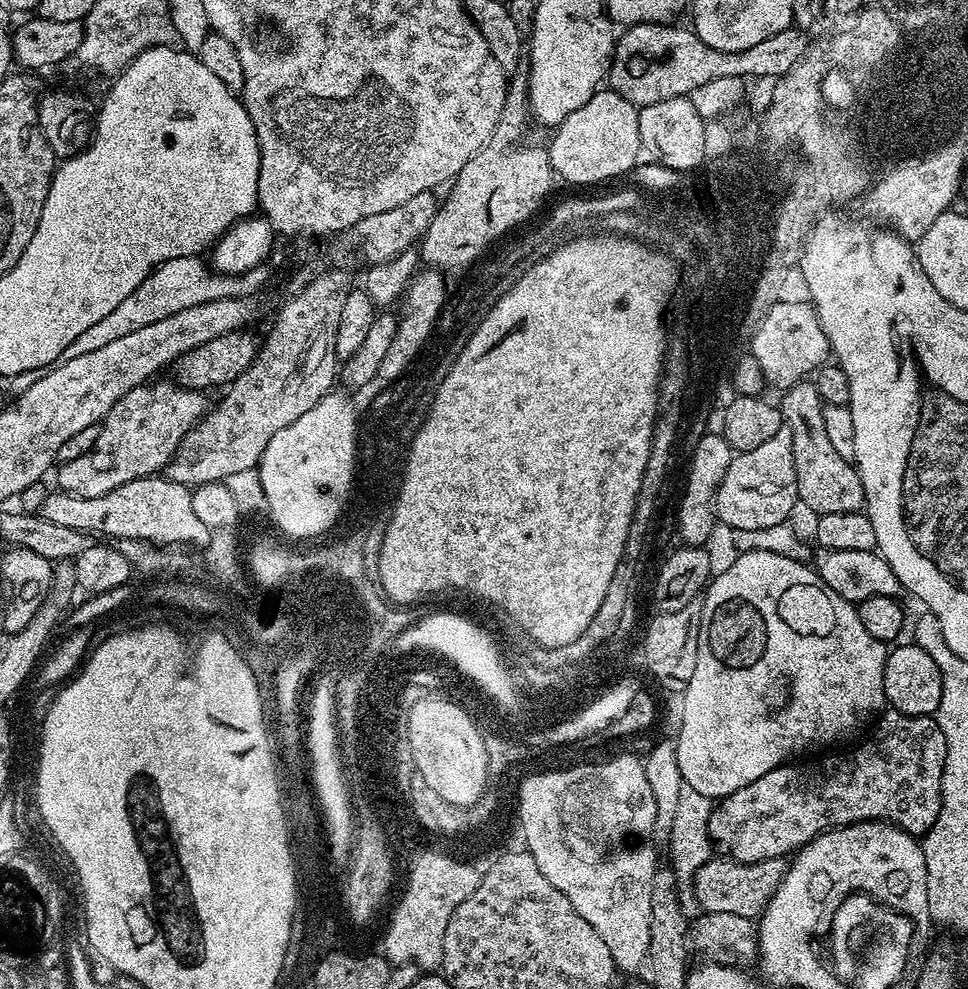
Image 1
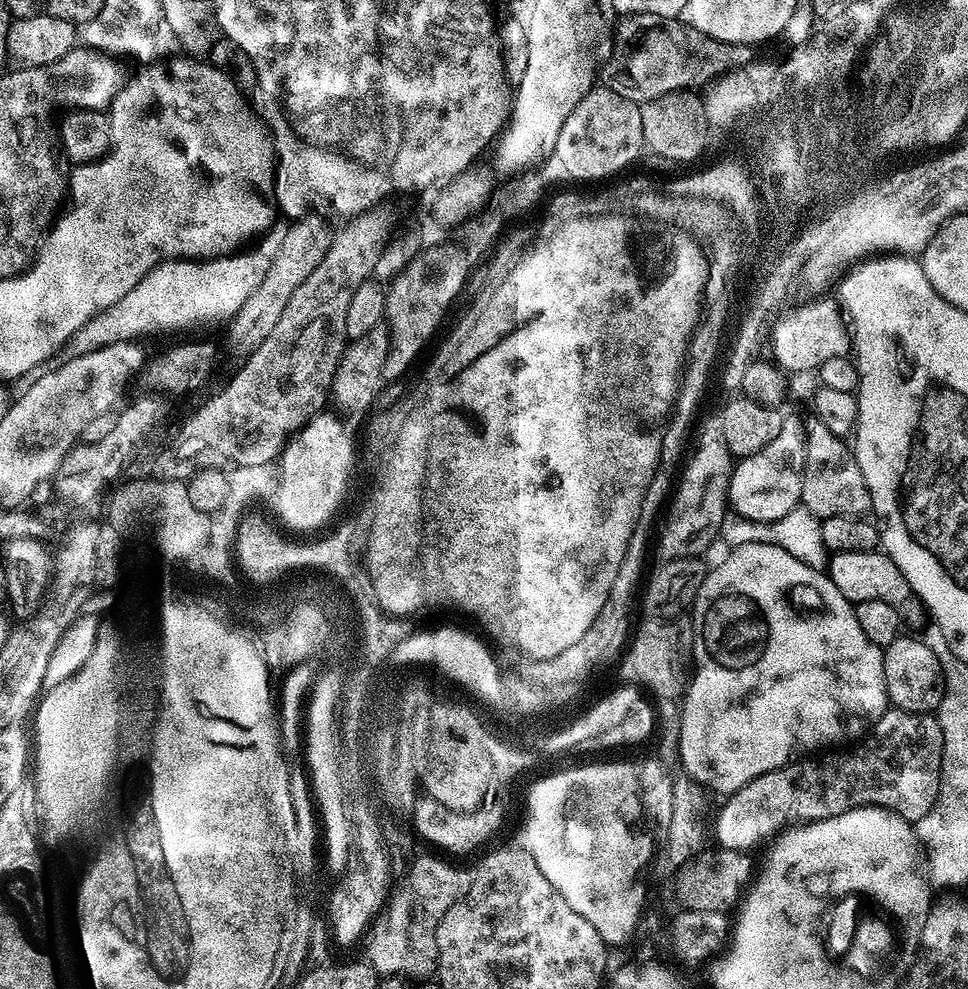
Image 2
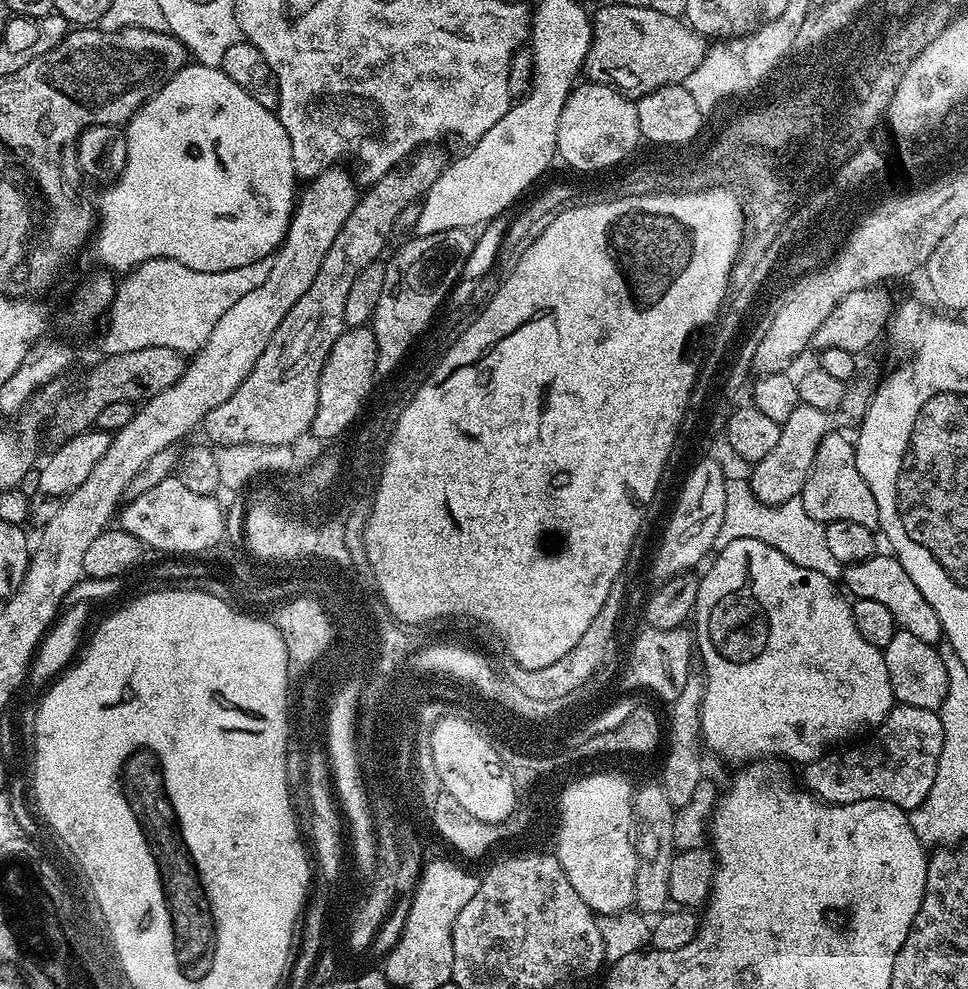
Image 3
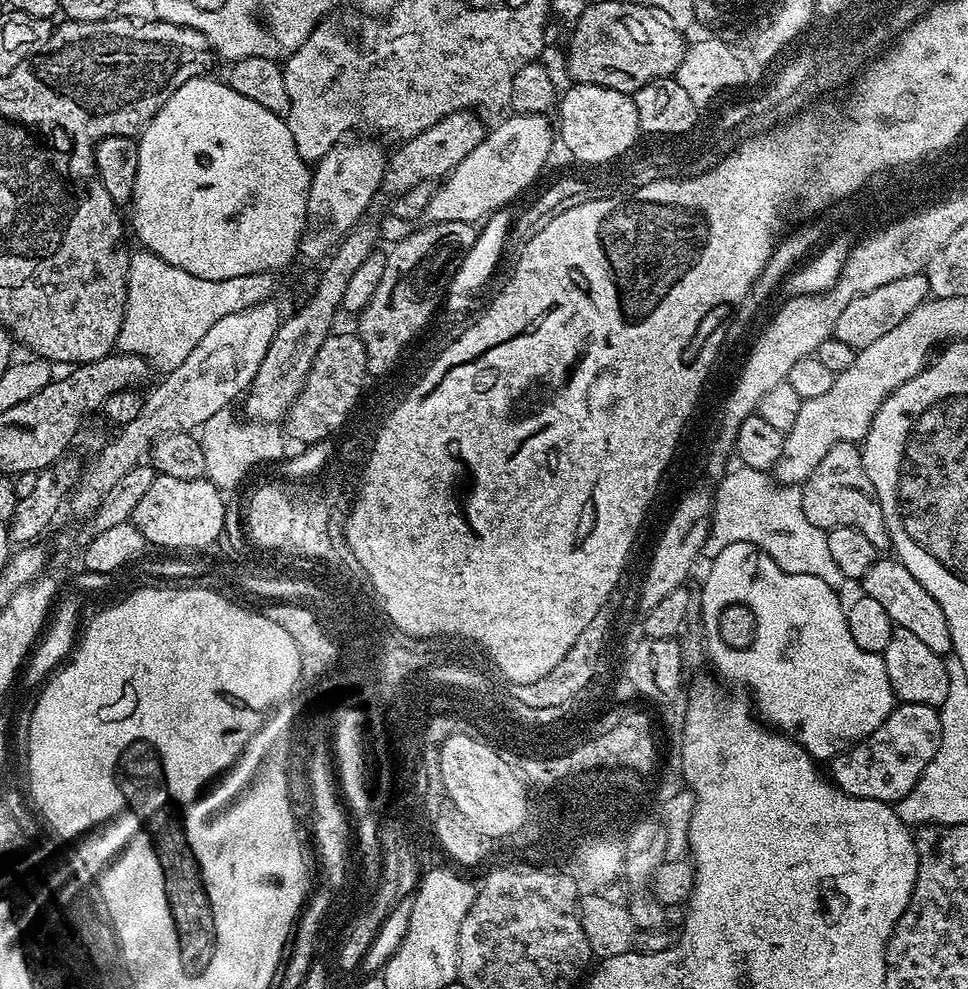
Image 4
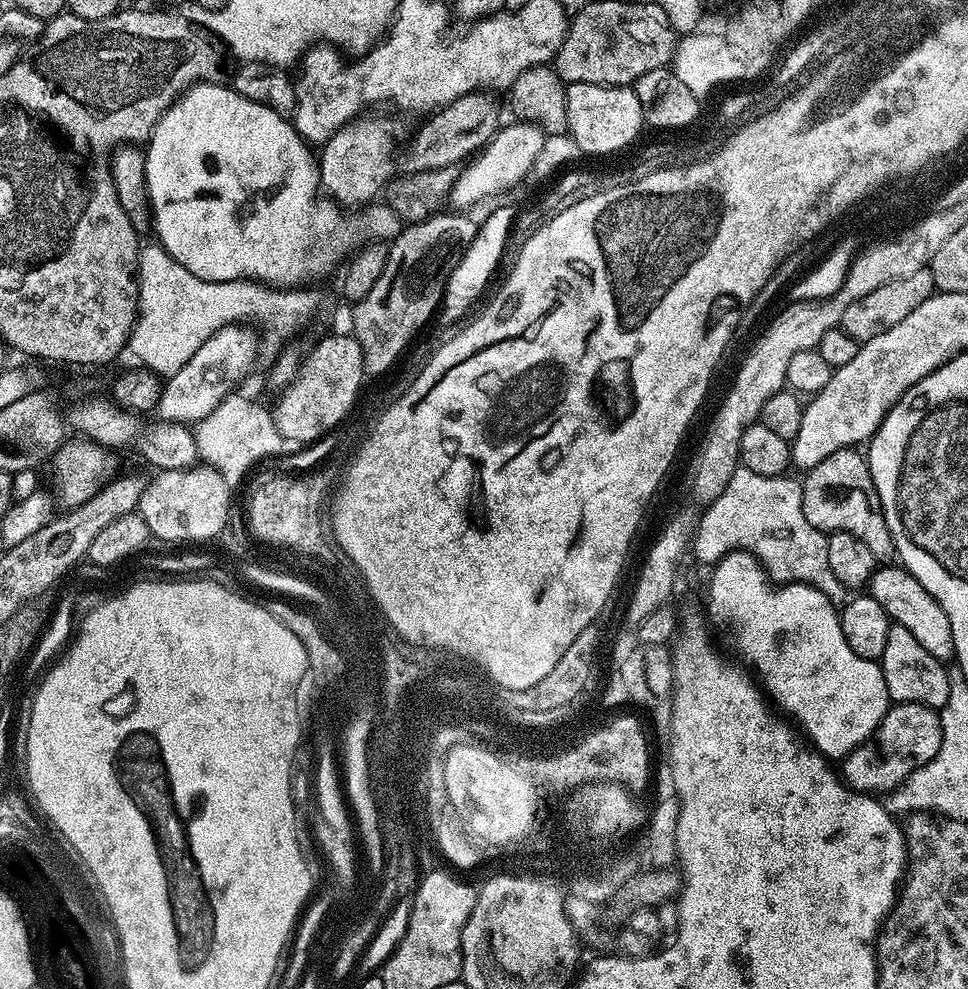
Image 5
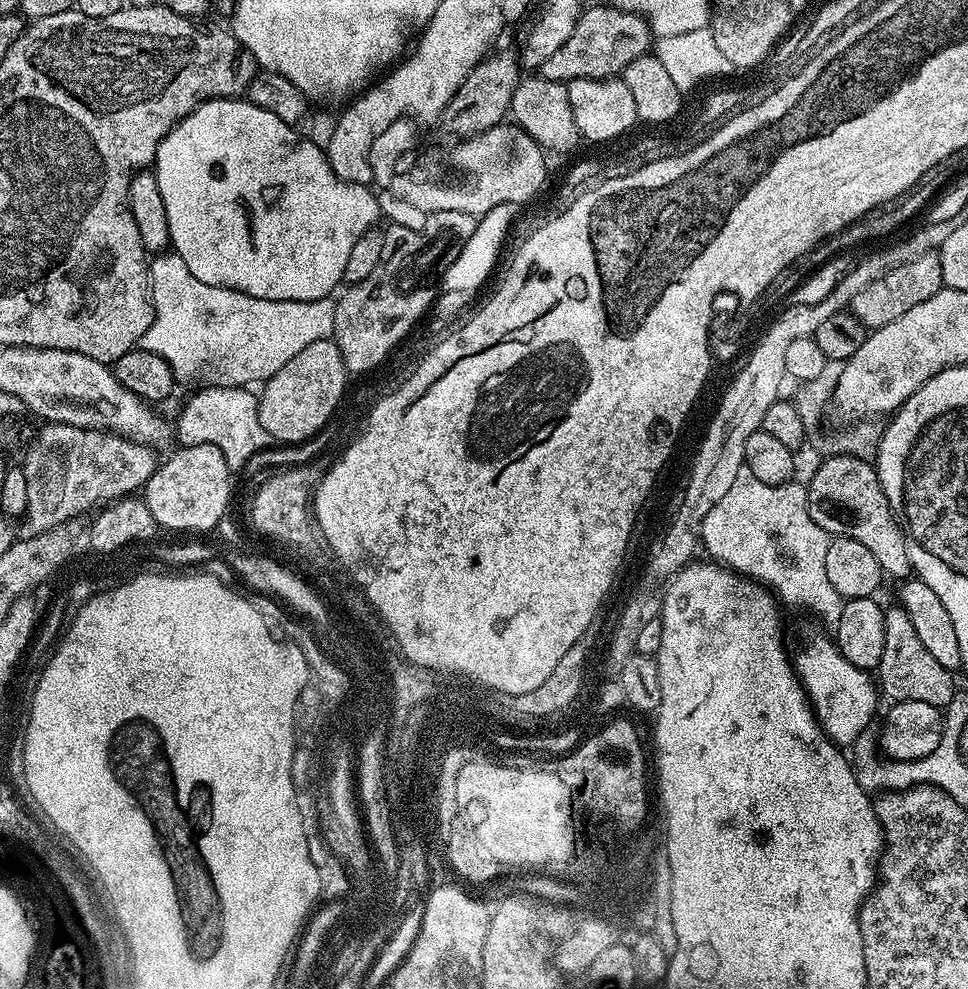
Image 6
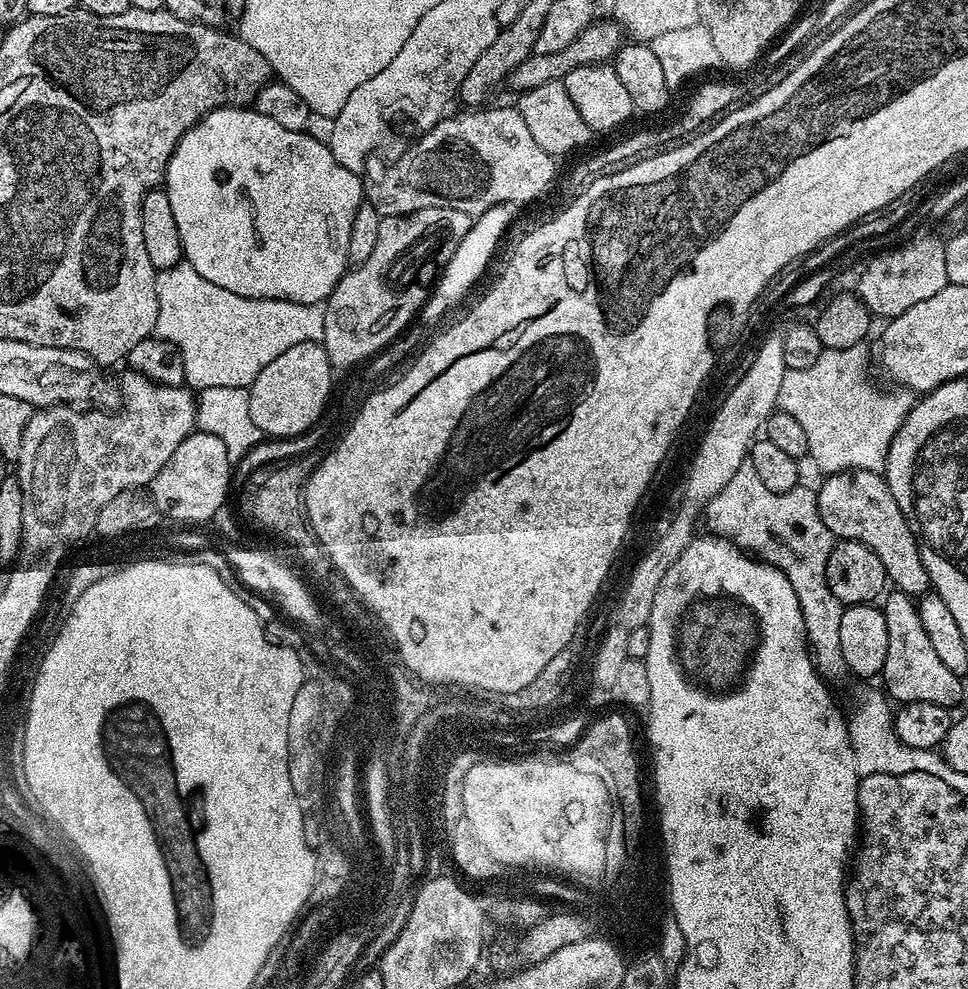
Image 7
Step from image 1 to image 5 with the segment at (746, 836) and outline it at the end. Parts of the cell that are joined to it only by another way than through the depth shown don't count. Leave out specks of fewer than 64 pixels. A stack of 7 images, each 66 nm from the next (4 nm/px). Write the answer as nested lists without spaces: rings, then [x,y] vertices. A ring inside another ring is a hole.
[[[893,703],[880,725],[874,730],[874,734],[864,744],[857,748],[842,761],[842,779],[848,787],[855,792],[869,794],[887,794],[899,789],[900,784],[909,779],[917,770],[923,768],[926,762],[930,762],[938,754],[942,746],[942,722],[939,711],[935,708],[927,708],[921,704],[897,704]]]

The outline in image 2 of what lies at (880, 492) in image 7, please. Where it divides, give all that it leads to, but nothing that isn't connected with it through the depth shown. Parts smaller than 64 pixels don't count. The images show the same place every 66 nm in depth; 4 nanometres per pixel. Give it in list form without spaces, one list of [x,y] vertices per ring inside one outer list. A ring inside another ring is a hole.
[[[813,419],[806,428],[804,477],[800,483],[800,504],[817,520],[839,516],[867,517],[872,512],[870,490],[858,466],[853,449],[835,436],[821,420]]]

